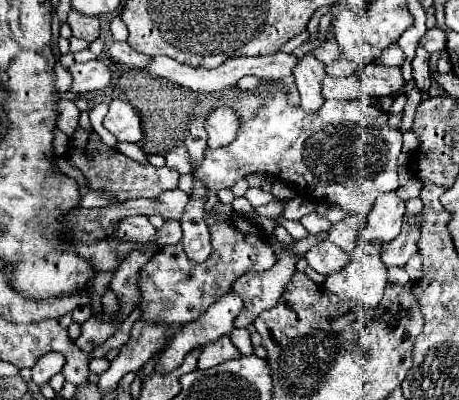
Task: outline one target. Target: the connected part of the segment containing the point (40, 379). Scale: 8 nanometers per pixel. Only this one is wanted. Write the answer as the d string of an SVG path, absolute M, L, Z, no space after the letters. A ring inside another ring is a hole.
M47 354L43 358L37 360L37 364L31 368L33 372L33 382L35 384L43 384L43 382L49 382L51 376L59 374L65 366L65 360L63 360L63 354Z

